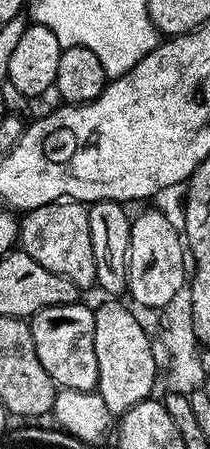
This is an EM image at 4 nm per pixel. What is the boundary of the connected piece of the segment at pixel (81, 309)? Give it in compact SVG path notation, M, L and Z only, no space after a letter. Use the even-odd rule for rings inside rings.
M82 302L53 306L31 319L33 342L37 342L37 354L59 383L60 389L80 396L95 396L103 387L100 363L97 362L97 342L93 339L93 311Z

